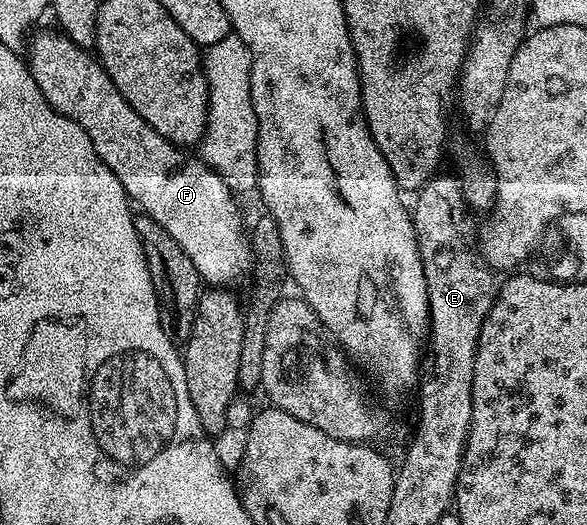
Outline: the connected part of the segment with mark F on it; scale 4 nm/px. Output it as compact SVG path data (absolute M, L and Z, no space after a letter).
M45 30L42 34L35 35L30 42L28 39L27 50L28 46L29 71L31 76L35 76L35 84L39 84L39 92L43 92L51 108L75 120L75 124L79 124L79 128L87 132L99 160L103 160L103 164L107 164L107 168L115 172L119 184L123 184L125 193L129 195L130 203L137 205L138 202L141 205L140 213L155 220L155 224L159 224L159 228L163 228L167 236L171 236L171 240L175 240L175 244L179 244L179 248L183 248L183 252L191 256L191 264L195 264L202 283L213 288L236 287L236 282L254 269L254 260L247 222L245 226L245 218L237 207L238 199L229 189L228 183L204 162L192 162L191 159L184 158L181 155L184 153L178 147L159 136L155 128L151 128L137 115L135 108L125 103L119 88L115 88L115 84L96 57L76 46L66 34L52 34L51 31Z

